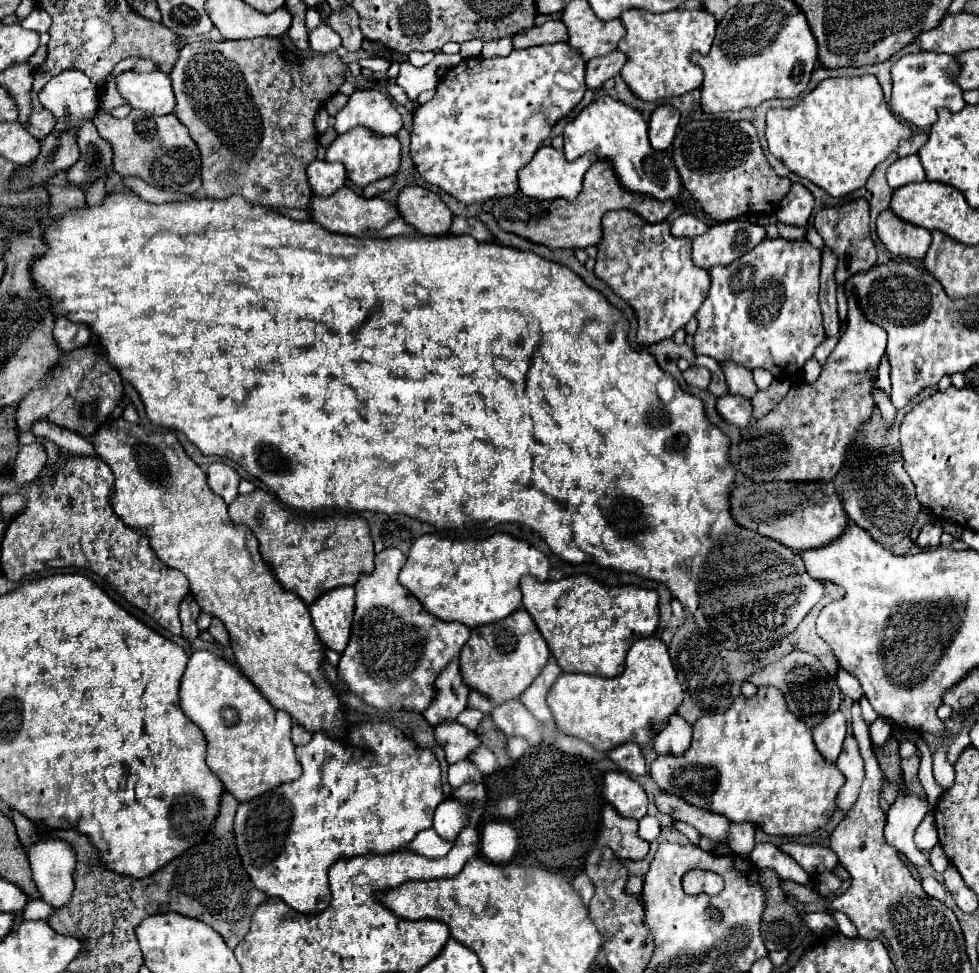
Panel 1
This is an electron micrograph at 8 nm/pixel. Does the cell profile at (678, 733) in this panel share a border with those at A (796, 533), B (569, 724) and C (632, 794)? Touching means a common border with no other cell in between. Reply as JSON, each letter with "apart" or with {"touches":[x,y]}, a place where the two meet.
{"A":"apart","B":{"touches":[662,728]},"C":"apart"}

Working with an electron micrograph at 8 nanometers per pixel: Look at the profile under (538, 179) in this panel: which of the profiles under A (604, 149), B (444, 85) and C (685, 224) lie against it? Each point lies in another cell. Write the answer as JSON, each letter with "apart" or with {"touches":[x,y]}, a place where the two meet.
{"A":{"touches":[579,156]},"B":{"touches":[523,166]},"C":"apart"}

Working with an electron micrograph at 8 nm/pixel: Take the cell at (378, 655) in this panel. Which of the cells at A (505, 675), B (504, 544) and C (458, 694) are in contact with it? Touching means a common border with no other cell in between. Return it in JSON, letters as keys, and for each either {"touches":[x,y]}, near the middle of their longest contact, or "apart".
{"A":{"touches":[464,643]},"B":{"touches":[422,604]},"C":{"touches":[437,679]}}

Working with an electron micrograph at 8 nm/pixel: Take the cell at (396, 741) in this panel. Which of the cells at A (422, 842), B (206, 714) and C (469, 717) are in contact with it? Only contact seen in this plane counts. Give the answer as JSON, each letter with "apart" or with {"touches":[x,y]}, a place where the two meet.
{"A":{"touches":[415,836]},"B":{"touches":[280,784]},"C":"apart"}

